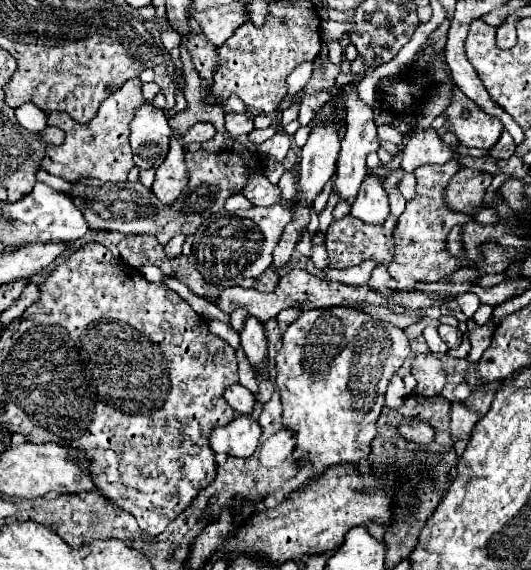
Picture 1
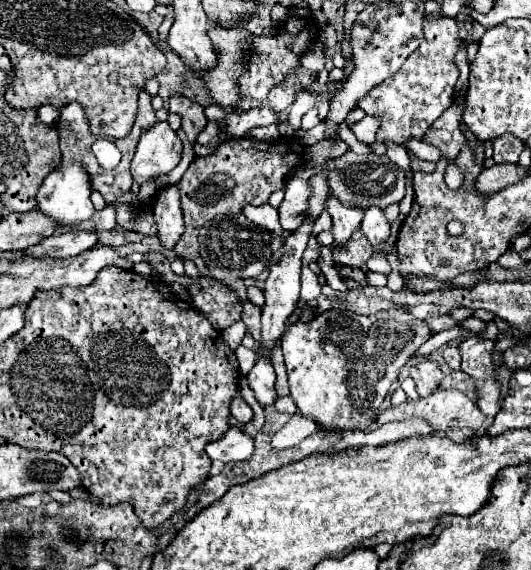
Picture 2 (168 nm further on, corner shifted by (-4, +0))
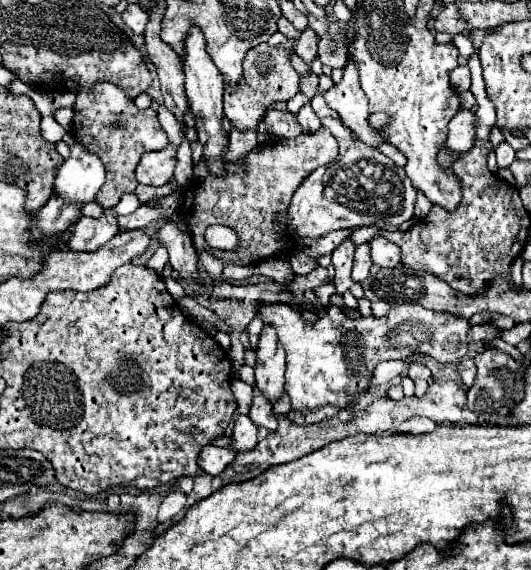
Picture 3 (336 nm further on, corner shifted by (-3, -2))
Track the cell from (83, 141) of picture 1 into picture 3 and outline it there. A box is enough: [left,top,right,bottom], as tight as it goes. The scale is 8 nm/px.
[71,82,167,208]

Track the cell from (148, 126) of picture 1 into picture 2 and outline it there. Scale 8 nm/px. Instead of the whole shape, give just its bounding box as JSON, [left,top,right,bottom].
[132,122,182,182]

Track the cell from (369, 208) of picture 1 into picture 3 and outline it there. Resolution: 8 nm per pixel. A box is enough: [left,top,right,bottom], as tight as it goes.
[369,234,401,268]

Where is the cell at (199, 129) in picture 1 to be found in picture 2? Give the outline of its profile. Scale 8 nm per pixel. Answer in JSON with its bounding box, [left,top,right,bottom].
[168,94,206,142]

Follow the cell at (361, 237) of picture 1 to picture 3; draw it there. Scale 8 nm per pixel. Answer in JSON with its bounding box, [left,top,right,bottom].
[351,244,373,282]

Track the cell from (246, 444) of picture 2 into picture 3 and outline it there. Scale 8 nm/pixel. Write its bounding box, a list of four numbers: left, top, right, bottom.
[199,444,237,474]

